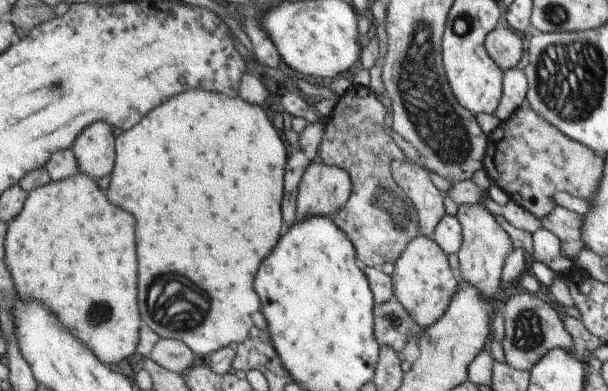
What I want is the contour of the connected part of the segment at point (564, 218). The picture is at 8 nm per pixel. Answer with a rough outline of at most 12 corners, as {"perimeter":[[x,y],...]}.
{"perimeter":[[561,206],[542,221],[558,238],[571,262],[584,247],[578,231],[581,215]]}

